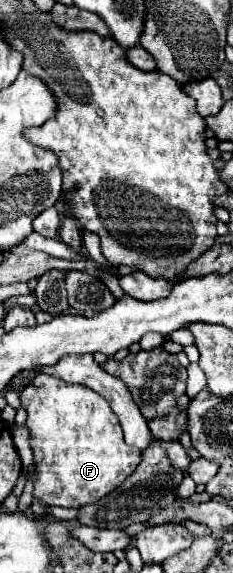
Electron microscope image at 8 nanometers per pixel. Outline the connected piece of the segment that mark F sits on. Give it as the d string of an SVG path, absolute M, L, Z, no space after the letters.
M41 372L21 392L21 406L27 410L31 448L37 464L37 480L33 494L47 506L79 508L85 504L93 504L119 488L141 460L139 448L131 448L129 444L125 444L121 424L107 400L103 400L103 396L95 394L87 386L69 384L65 380L59 380L57 376Z

